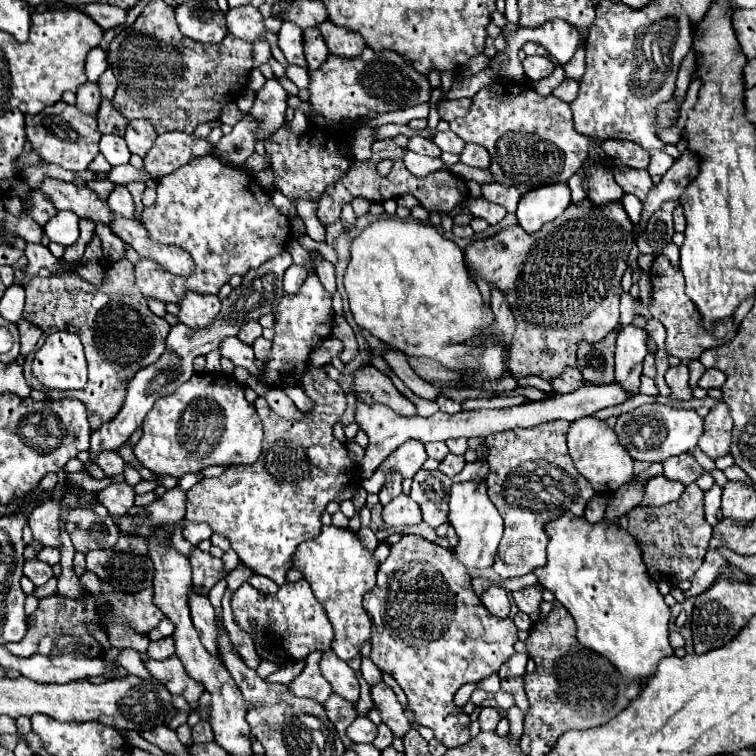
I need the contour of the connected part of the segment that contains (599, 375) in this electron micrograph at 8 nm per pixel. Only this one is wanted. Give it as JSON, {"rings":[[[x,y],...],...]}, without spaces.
{"rings":[[[617,332],[607,334],[599,344],[581,344],[577,354],[577,368],[587,382],[611,384],[613,380],[613,354]]]}

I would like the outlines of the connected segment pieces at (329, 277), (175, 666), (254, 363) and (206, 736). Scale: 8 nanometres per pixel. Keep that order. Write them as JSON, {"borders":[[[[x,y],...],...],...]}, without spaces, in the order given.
{"borders":[[[[315,260],[315,272],[321,280],[321,284],[329,290],[335,292],[335,266],[325,260]]],[[[171,656],[171,658],[161,660],[161,662],[149,658],[145,662],[145,668],[149,670],[149,674],[155,680],[165,684],[171,694],[183,696],[187,700],[191,712],[197,710],[199,698],[203,694],[203,686],[187,676],[187,672],[185,672],[185,668],[183,668],[183,664],[181,664],[181,660],[177,656]]],[[[227,338],[227,340],[223,340],[223,344],[219,346],[219,350],[221,350],[221,356],[229,358],[235,366],[241,366],[241,368],[249,370],[253,376],[259,376],[259,374],[263,372],[263,368],[265,368],[265,366],[259,364],[259,360],[255,358],[253,348],[247,346],[247,344],[243,344],[243,342],[237,340],[237,338]]],[[[199,722],[193,726],[193,744],[201,744],[201,742],[211,742],[213,740],[213,730],[209,726],[209,722]]]]}

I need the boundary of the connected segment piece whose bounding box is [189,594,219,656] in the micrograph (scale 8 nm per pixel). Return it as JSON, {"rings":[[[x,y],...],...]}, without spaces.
{"rings":[[[191,594],[189,606],[191,606],[193,624],[195,624],[195,628],[201,636],[205,650],[213,656],[219,656],[219,648],[217,648],[217,636],[219,634],[217,634],[217,628],[215,628],[215,616],[213,616],[213,606],[211,606],[209,598]]]}

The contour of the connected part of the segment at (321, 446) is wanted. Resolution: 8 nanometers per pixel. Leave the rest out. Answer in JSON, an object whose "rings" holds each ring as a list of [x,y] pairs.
{"rings":[[[307,368],[301,376],[303,392],[313,400],[313,408],[301,420],[285,420],[277,416],[265,398],[255,400],[257,414],[265,426],[263,450],[255,464],[251,466],[229,466],[217,478],[203,478],[191,490],[187,490],[187,520],[205,522],[213,532],[229,538],[231,548],[237,552],[239,560],[255,570],[261,576],[271,578],[275,584],[287,584],[287,572],[293,568],[293,556],[297,546],[305,540],[319,536],[321,532],[321,514],[329,502],[351,500],[353,494],[361,488],[361,468],[349,458],[347,446],[333,436],[333,424],[345,412],[345,392],[341,386],[331,380],[323,368]]]}

